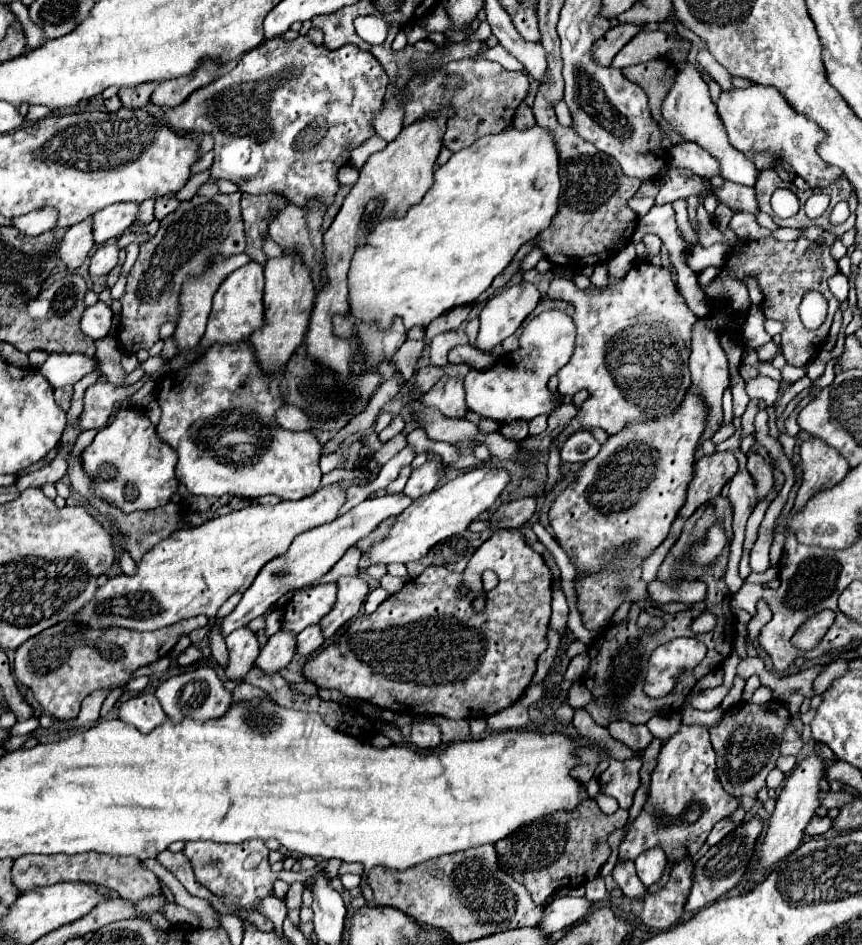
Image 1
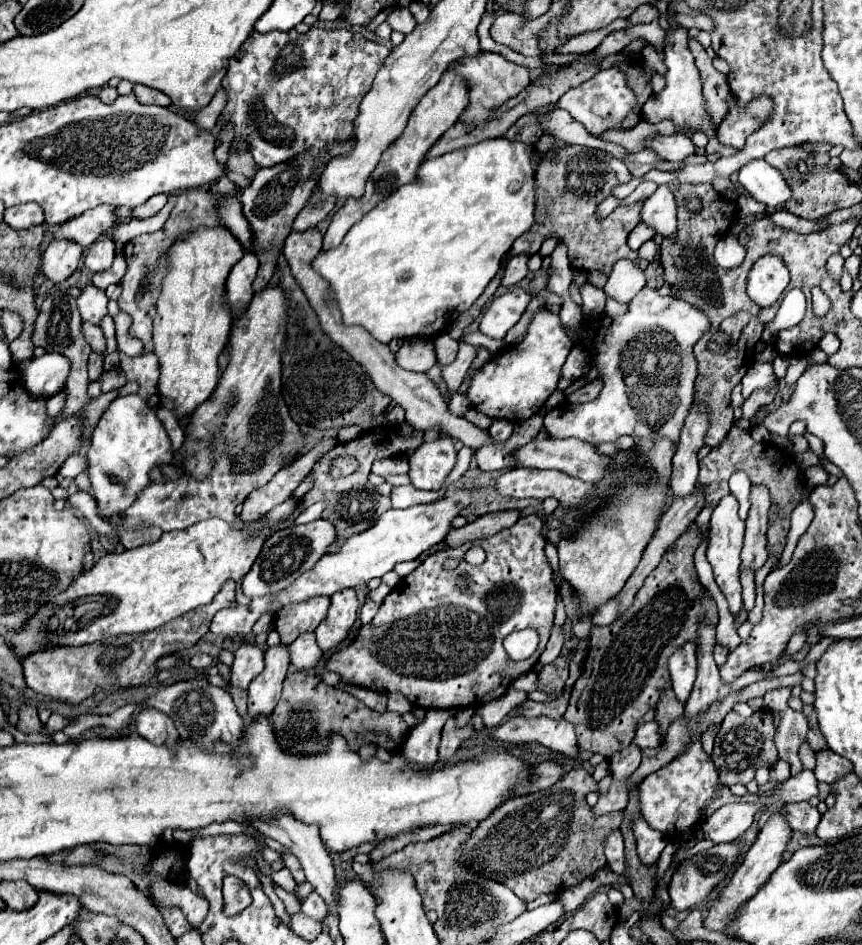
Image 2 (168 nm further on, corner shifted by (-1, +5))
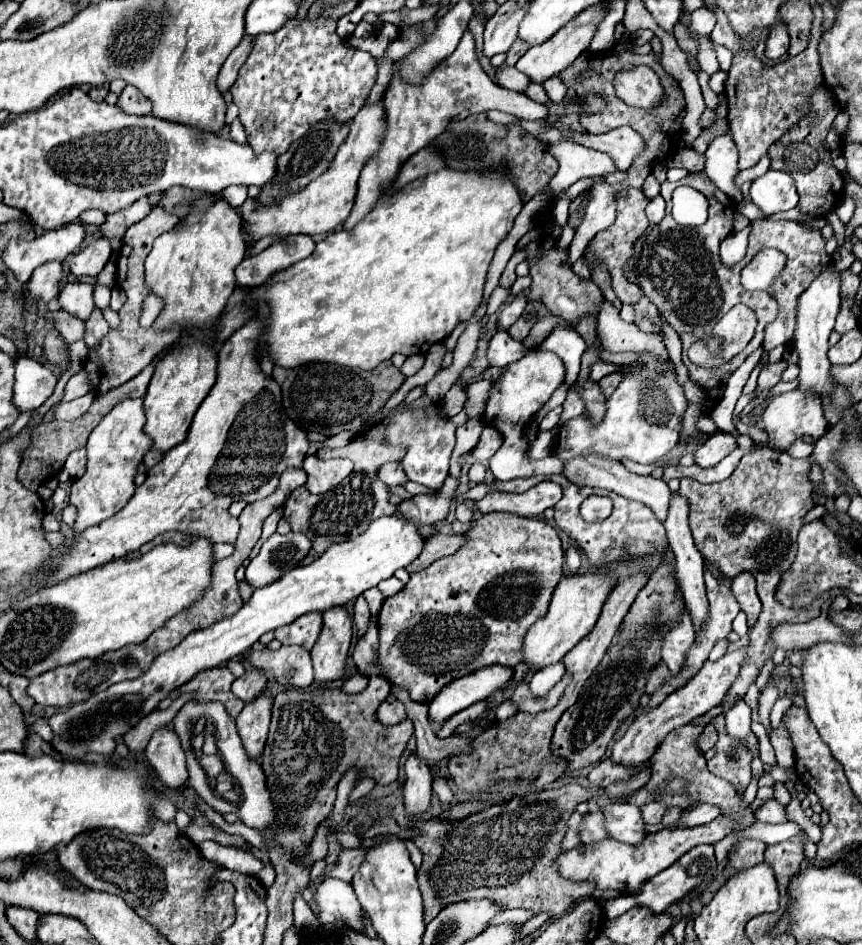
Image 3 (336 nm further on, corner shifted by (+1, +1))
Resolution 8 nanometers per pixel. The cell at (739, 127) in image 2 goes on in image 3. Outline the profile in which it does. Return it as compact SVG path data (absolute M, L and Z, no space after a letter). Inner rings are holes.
M730 134L714 138L714 142L708 146L704 156L706 156L704 172L710 178L710 182L716 184L722 192L726 192L728 198L732 198L734 202L740 202L742 192L734 184L734 178L738 174L738 150Z

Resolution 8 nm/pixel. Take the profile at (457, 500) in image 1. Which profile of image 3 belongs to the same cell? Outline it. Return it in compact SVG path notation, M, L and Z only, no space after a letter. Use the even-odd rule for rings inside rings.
M384 516L374 520L366 532L330 546L312 564L298 566L278 580L256 588L250 600L244 602L244 606L236 614L188 634L176 648L158 654L150 670L144 672L140 678L118 682L108 690L90 696L90 700L72 704L70 708L50 716L48 724L54 732L50 744L56 752L72 756L74 760L82 760L88 752L112 754L116 748L116 738L134 728L144 716L156 710L158 704L168 698L172 690L190 682L198 672L218 668L220 664L242 656L256 640L260 640L262 634L286 626L308 612L322 614L334 606L346 606L350 600L356 600L364 590L374 588L382 580L394 576L398 568L406 568L422 552L422 546L422 536L418 534L416 526L406 518Z

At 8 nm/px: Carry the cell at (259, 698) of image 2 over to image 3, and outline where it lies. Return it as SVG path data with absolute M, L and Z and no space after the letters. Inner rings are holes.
M268 686L266 694L262 694L262 698L254 702L248 702L240 712L240 716L236 718L242 746L252 760L258 760L262 756L270 726L270 710L272 710L272 694Z

